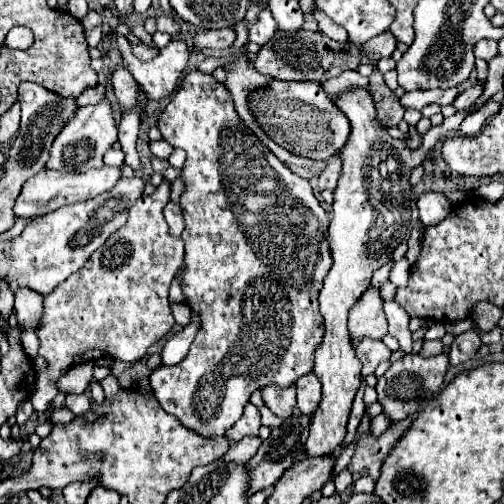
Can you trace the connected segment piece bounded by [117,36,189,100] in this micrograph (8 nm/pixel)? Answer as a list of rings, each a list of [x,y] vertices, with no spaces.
[[[117,36],[117,46],[121,50],[127,70],[143,86],[147,98],[159,100],[175,92],[177,80],[181,78],[189,60],[189,46],[183,38],[173,38],[149,62],[141,62],[131,56],[131,48],[125,46],[125,36]]]

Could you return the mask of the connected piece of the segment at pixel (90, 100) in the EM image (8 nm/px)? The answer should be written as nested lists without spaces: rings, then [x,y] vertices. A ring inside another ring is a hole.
[[[97,84],[93,88],[88,88],[77,98],[79,107],[98,104],[106,96],[106,88],[102,84]]]

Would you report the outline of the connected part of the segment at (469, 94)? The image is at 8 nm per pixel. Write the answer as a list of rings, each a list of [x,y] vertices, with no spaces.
[[[475,80],[475,84],[471,86],[471,88],[467,88],[467,90],[463,90],[457,98],[455,98],[455,108],[457,110],[463,110],[463,108],[469,108],[481,94],[483,94],[483,90],[485,90],[485,86],[483,86],[483,82],[479,82],[479,80]]]

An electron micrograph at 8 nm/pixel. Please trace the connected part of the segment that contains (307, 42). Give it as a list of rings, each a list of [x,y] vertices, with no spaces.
[[[295,30],[295,32],[281,32],[275,36],[275,40],[267,42],[257,58],[253,60],[253,66],[277,80],[311,80],[311,82],[325,82],[335,76],[339,76],[345,70],[357,70],[361,64],[361,50],[351,42],[335,42],[327,38],[323,32],[309,32],[309,30]]]

